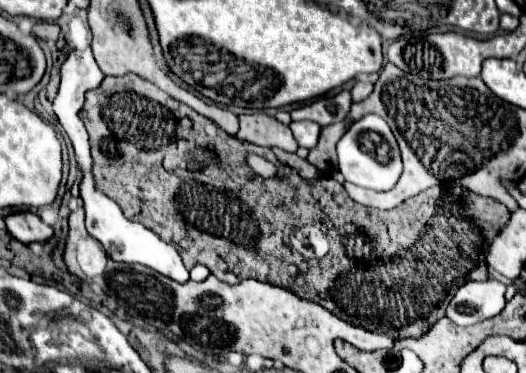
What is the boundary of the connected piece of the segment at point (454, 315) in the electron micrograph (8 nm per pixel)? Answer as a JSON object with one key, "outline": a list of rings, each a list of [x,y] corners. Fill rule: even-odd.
{"outline":[[[488,278],[484,282],[466,282],[450,300],[446,316],[458,326],[482,322],[484,318],[500,314],[500,310],[506,306],[504,294],[506,286],[496,278]]]}

